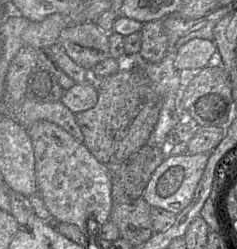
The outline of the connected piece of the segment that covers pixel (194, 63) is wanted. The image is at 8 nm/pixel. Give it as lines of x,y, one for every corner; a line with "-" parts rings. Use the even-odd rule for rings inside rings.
193,38
177,51
173,67
176,70
202,69
216,60
214,41

